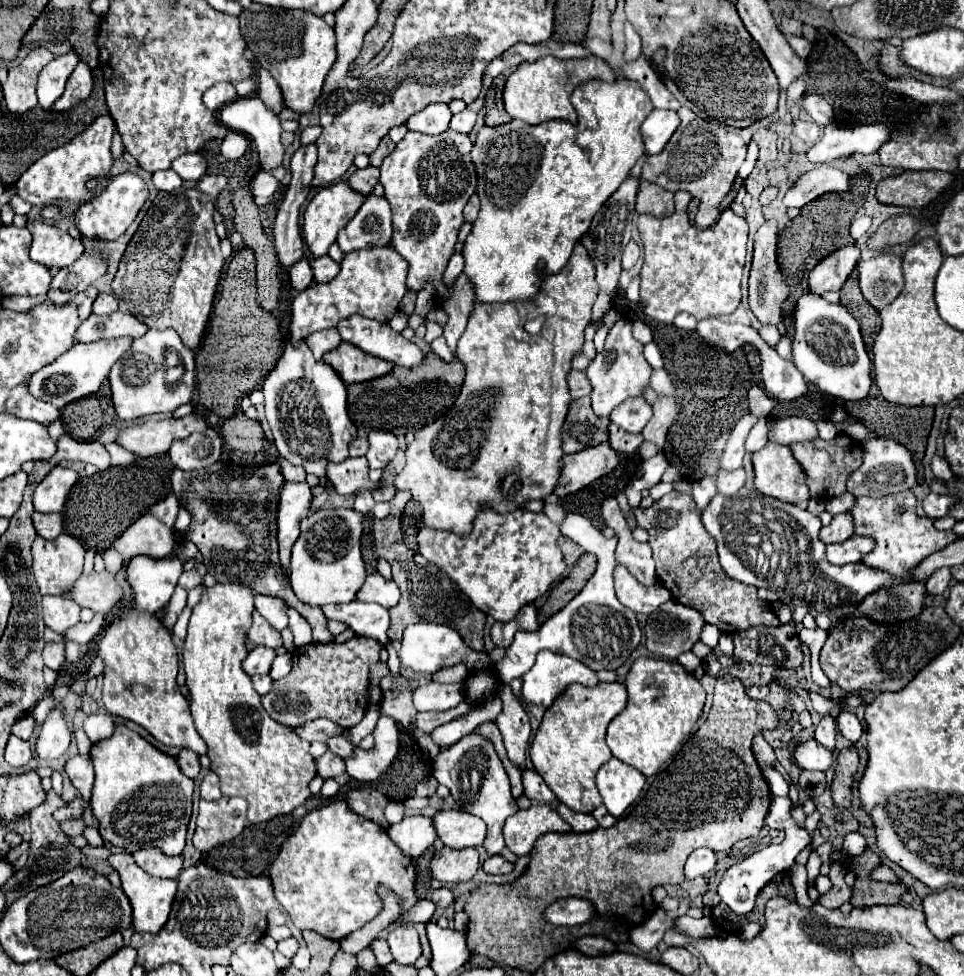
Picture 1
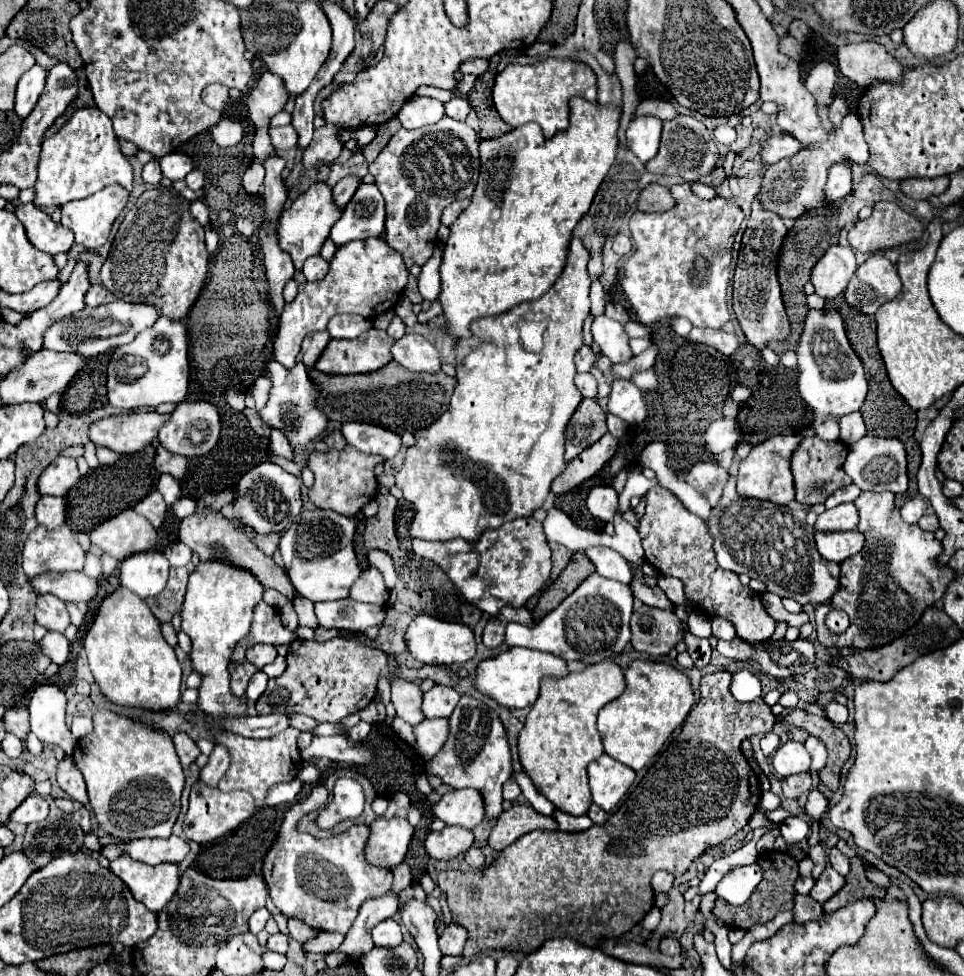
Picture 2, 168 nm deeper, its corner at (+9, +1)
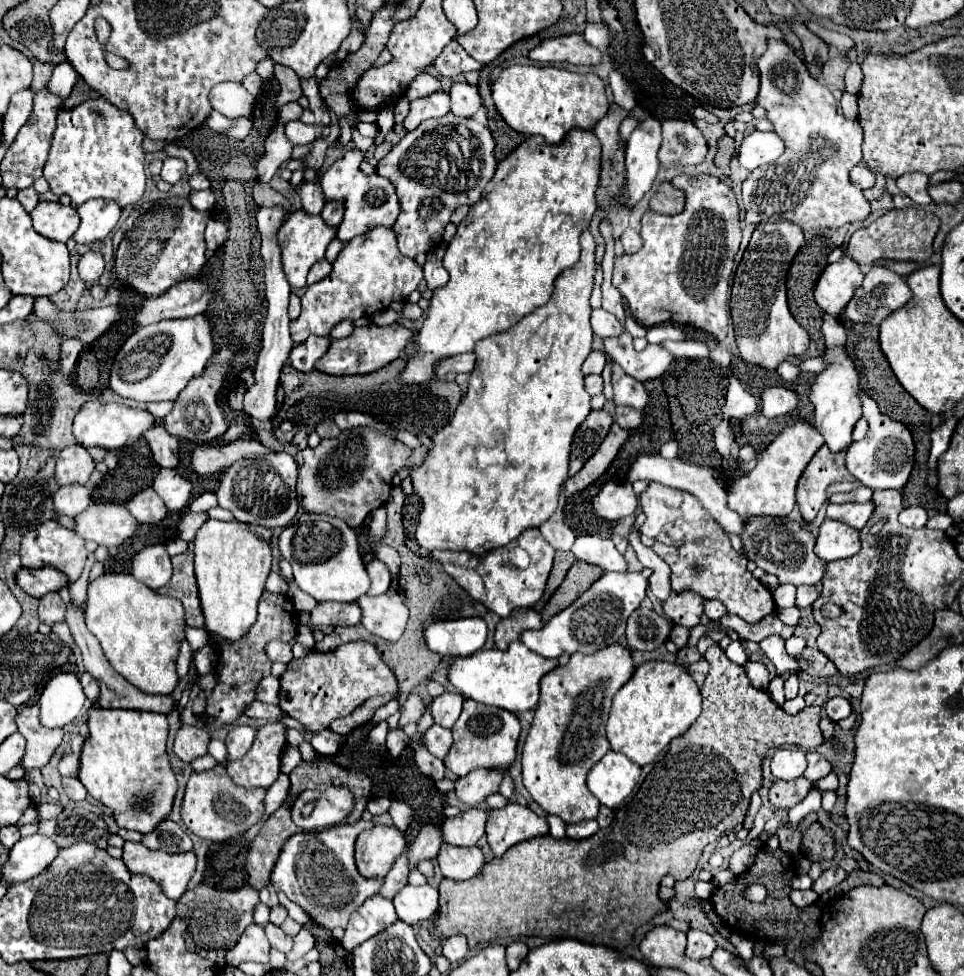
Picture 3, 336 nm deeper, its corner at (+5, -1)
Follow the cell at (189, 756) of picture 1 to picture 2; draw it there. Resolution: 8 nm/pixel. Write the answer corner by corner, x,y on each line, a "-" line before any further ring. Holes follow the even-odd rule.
186,733
174,735
174,747
176,747
176,755
178,755
182,767
192,765
196,761
196,757
200,755
200,751
196,749
196,743

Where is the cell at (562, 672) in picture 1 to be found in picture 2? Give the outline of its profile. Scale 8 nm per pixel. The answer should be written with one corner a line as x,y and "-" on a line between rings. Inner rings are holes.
516,647
510,651
500,651
496,657
482,661
478,665
476,687
480,693
496,699
498,705
504,705
508,709
524,709
536,703
540,681
544,677
566,677
568,673
570,671
568,671
566,661
560,659
558,655
528,649
528,647

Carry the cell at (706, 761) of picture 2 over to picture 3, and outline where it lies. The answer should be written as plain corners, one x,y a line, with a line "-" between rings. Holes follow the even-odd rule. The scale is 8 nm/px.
712,645
704,659
710,663
710,673
700,689
704,697
700,717
684,735
668,745
666,755
654,765
638,791
616,809
612,825
576,843
568,839
558,841
550,835
528,839
510,847
502,857
494,857
474,879
442,879
438,887
438,915
432,917
440,939
464,935
468,945
476,947
508,937
544,937
578,939
610,949
624,949
640,925
666,911
664,901
658,897
662,875
676,879
690,877
702,849
744,821
754,789
762,787
762,759
766,753
780,745
798,745
800,749
822,745
824,739
818,727
820,707
804,707
800,713
788,715
770,699
768,691
752,687
744,667
732,663
718,645

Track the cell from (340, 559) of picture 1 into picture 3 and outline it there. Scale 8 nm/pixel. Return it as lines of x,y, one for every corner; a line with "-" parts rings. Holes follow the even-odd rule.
302,513
294,525
286,527
278,537
278,549
282,559
290,561
294,569
296,585
312,595
318,603
340,601
354,603
370,589
370,577
358,553
358,539
342,519
330,515

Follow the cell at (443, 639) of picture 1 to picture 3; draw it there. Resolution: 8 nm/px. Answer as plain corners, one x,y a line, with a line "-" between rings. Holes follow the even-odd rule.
482,617
438,621
426,627
424,637
428,647
442,657
472,655
484,647
488,637
488,625

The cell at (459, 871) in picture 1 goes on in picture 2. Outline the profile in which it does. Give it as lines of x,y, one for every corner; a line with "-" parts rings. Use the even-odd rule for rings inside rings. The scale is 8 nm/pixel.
444,827
438,833
430,833
426,839
426,853
436,861
450,861
464,851
468,851
474,843
474,835
466,829

